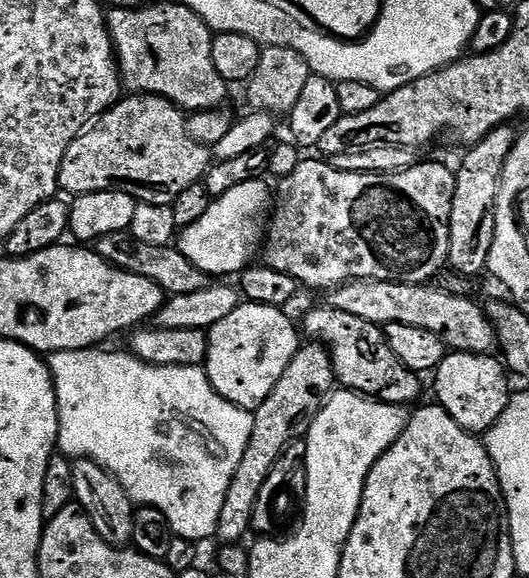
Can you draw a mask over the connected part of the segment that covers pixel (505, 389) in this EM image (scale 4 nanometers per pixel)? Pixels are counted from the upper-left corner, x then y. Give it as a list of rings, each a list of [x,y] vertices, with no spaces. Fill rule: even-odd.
[[[451,350],[438,370],[433,372],[432,379],[434,391],[438,394],[437,406],[444,408],[452,417],[452,421],[456,421],[456,425],[471,433],[485,433],[492,425],[496,425],[512,394],[511,376],[501,358],[493,354],[477,355]]]

